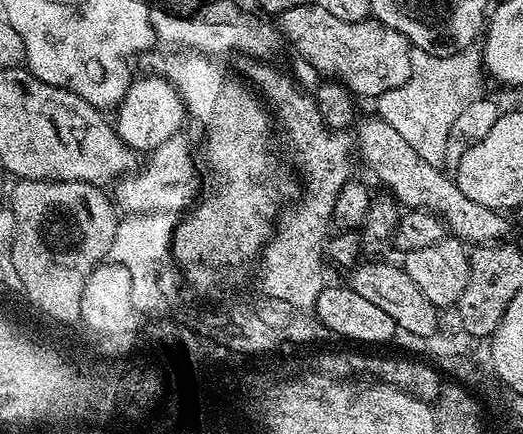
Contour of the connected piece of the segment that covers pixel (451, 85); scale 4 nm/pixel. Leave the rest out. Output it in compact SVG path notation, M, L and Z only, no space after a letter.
M470 46L454 55L428 55L425 51L411 50L411 75L403 85L376 96L376 114L423 161L434 165L444 164L447 149L447 133L451 125L471 105L471 101L482 98L481 75L483 79L483 55L476 46Z

